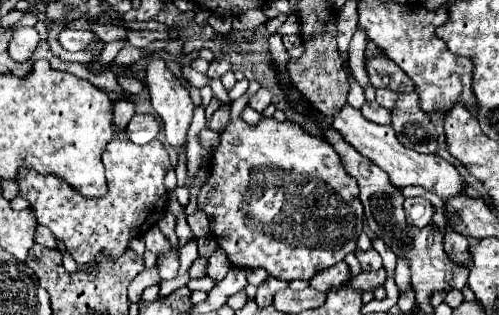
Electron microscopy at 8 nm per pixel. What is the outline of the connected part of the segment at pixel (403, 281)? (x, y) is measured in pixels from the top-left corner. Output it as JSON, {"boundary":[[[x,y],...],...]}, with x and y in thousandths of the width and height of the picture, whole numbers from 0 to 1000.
{"boundary":[[[798,825],[794,863],[790,863],[790,895],[794,895],[802,927],[814,927],[822,914],[822,857],[818,857],[818,832],[814,825]]]}

